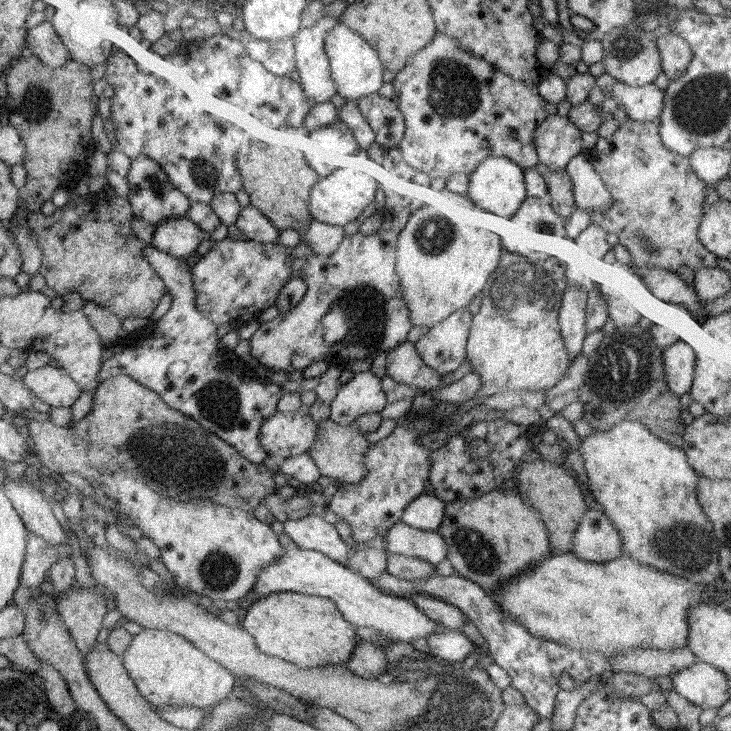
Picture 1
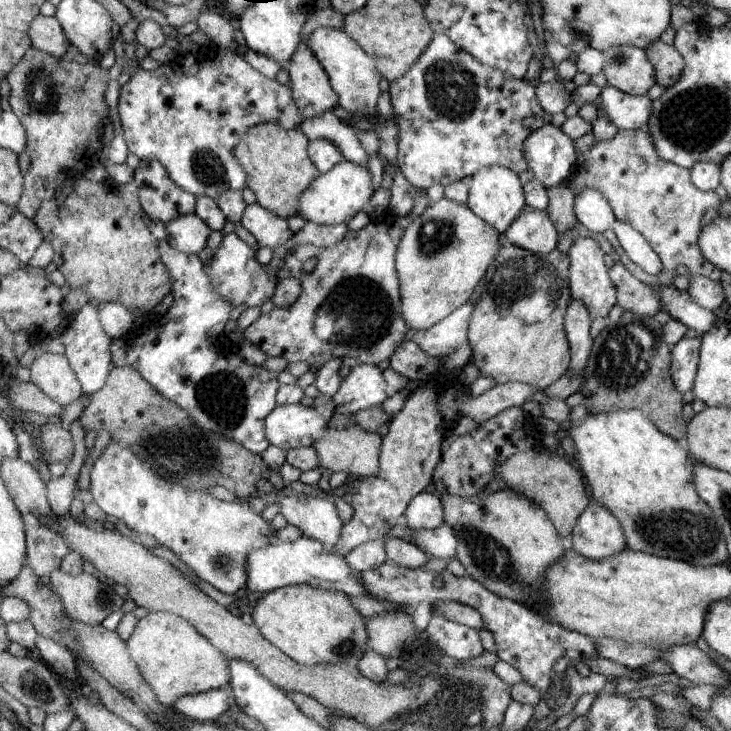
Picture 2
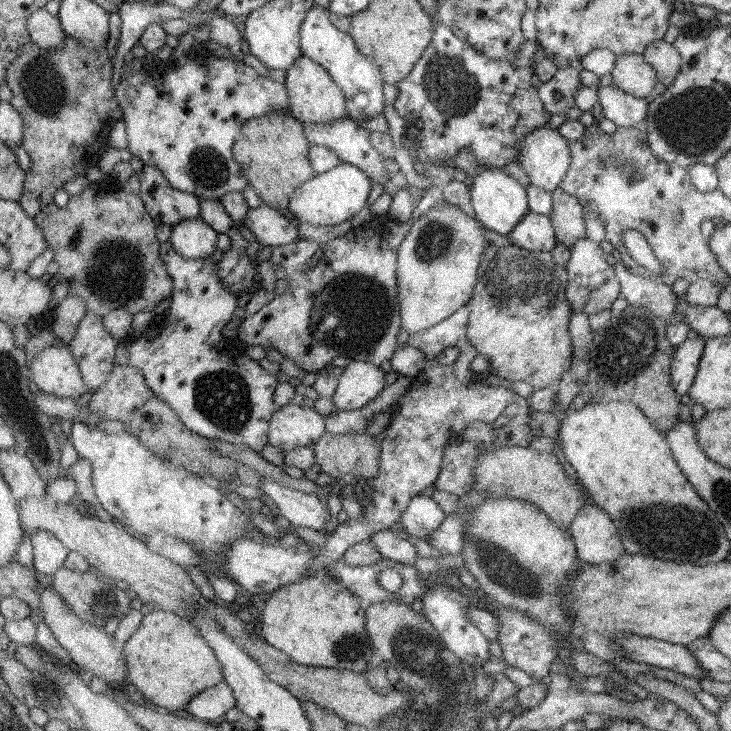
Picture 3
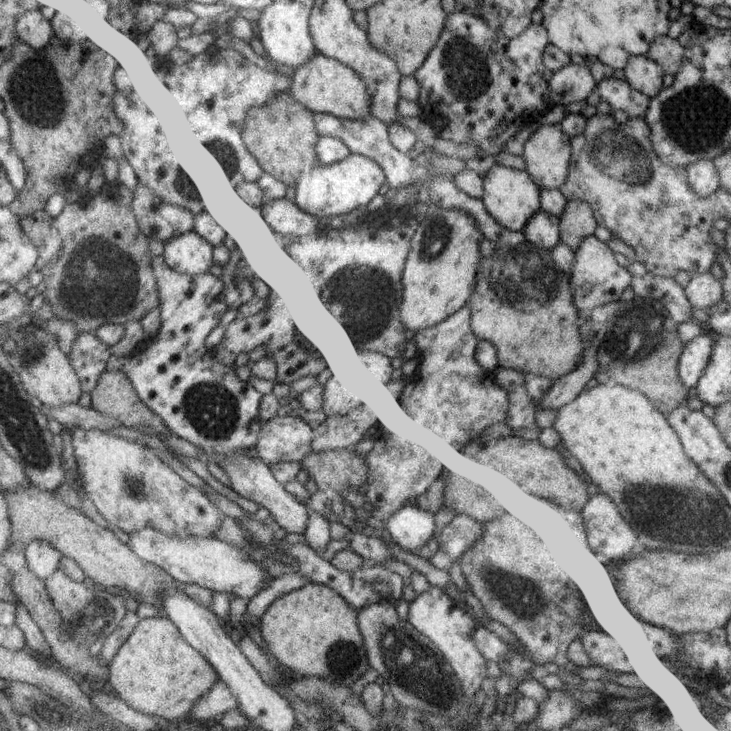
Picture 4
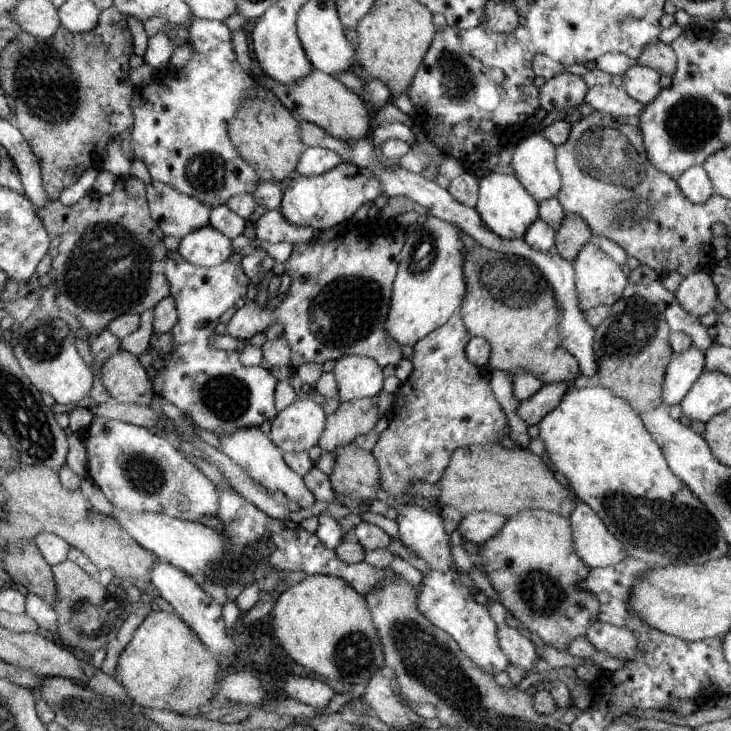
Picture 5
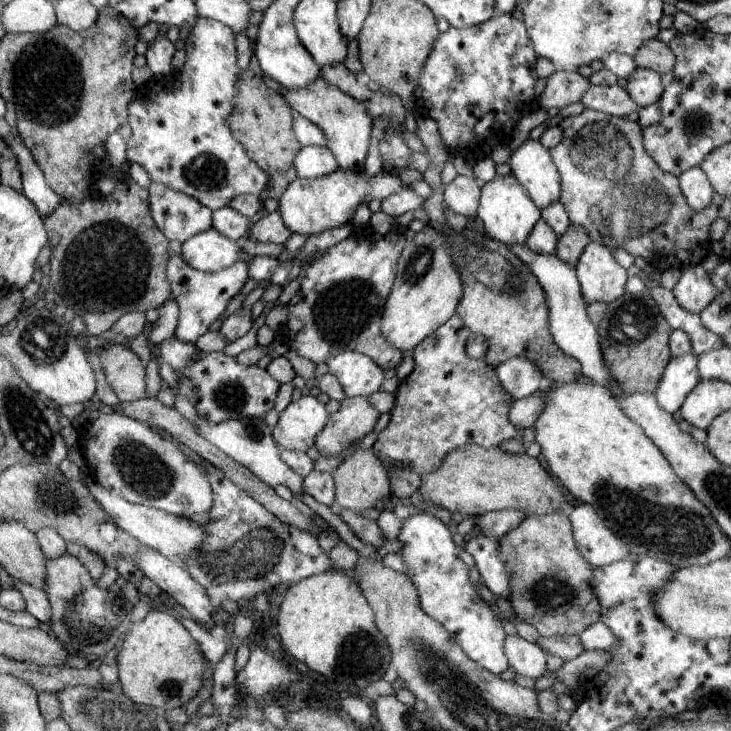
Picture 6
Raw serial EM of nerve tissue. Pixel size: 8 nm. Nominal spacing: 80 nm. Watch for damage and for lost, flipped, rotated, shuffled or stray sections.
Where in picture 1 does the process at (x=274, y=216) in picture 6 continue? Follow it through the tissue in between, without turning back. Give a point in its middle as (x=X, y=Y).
(x=251, y=221)

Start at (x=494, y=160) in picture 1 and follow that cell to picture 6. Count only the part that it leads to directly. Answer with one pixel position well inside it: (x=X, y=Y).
(x=509, y=214)

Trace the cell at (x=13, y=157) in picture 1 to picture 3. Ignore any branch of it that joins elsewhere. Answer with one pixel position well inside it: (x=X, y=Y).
(x=8, y=126)

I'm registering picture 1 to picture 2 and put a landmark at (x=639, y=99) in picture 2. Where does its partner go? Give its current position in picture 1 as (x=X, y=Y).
(x=644, y=90)

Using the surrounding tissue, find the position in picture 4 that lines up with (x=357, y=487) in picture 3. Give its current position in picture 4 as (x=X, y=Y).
(x=347, y=496)

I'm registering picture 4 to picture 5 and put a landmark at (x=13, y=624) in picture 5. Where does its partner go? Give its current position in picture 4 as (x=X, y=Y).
(x=3, y=633)

